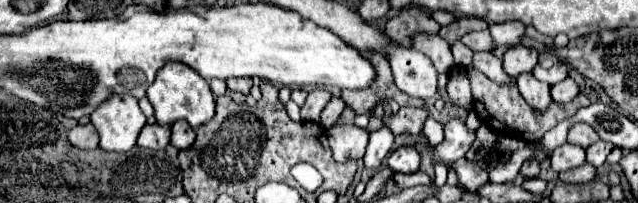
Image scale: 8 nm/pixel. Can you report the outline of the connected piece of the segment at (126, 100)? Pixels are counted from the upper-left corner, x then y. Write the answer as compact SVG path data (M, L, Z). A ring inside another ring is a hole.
M116 95L102 103L92 115L100 141L98 147L108 153L126 153L136 145L136 139L146 125L146 117L138 107L138 99Z

